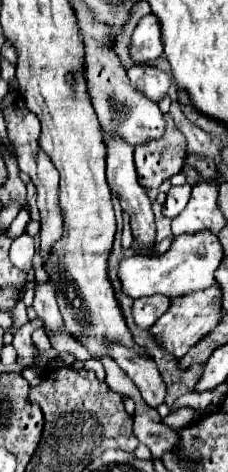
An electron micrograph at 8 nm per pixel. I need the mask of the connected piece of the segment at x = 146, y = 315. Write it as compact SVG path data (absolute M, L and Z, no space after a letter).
M152 295L152 297L140 297L134 301L134 321L140 327L150 327L166 313L170 305L170 299L164 295Z

